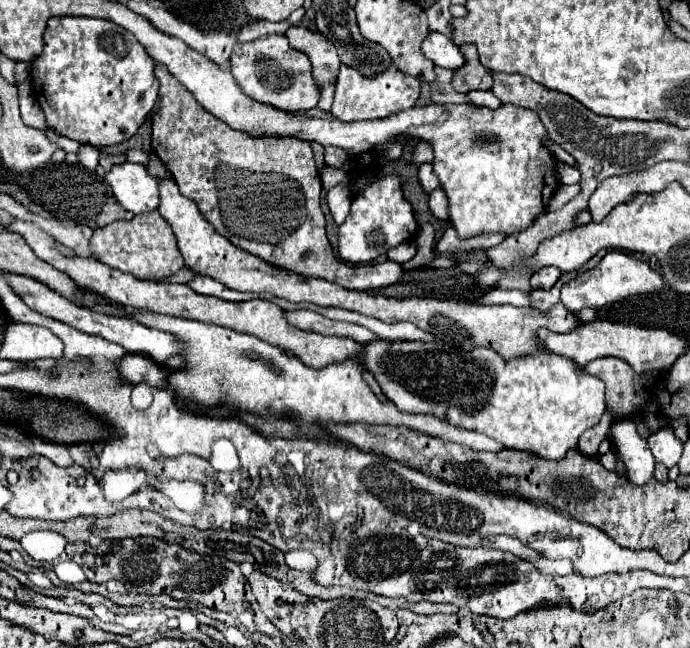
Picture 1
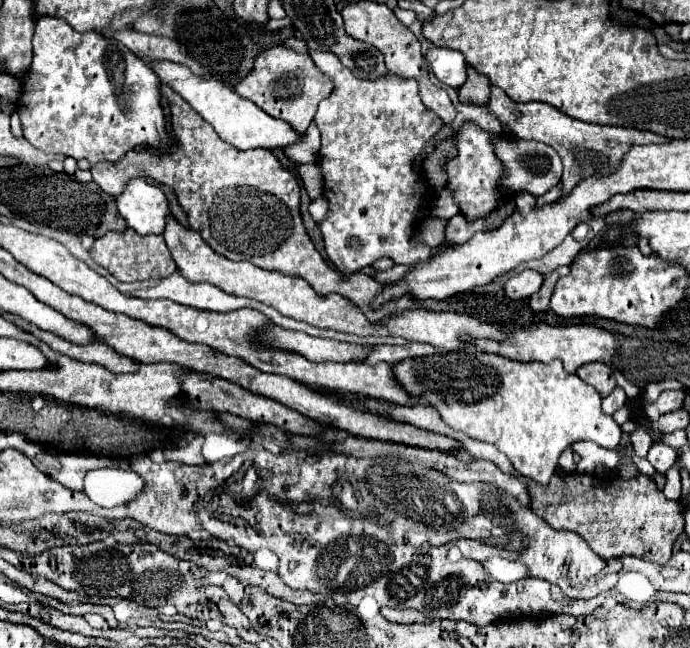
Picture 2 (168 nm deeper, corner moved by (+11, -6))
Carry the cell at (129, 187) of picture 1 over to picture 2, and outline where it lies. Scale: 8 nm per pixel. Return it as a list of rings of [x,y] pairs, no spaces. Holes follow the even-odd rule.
[[[131,179],[117,197],[121,217],[139,235],[163,235],[169,211],[165,193],[145,179]]]

